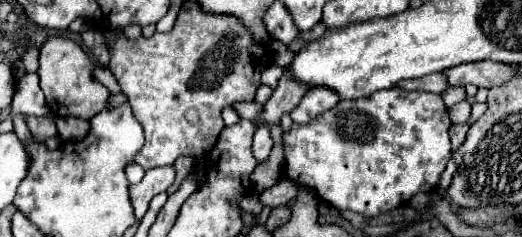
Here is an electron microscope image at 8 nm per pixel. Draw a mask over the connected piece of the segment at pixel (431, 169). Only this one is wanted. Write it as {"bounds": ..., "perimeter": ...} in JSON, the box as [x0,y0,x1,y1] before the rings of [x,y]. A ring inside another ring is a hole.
{"bounds":[282,87,450,217],"perimeter":[[[392,87],[360,99],[344,99],[312,119],[312,123],[292,123],[290,131],[282,135],[286,177],[296,185],[314,189],[318,197],[332,207],[376,217],[408,203],[416,193],[432,191],[438,185],[440,173],[450,159],[450,125],[448,109],[440,95],[434,93]]]}

